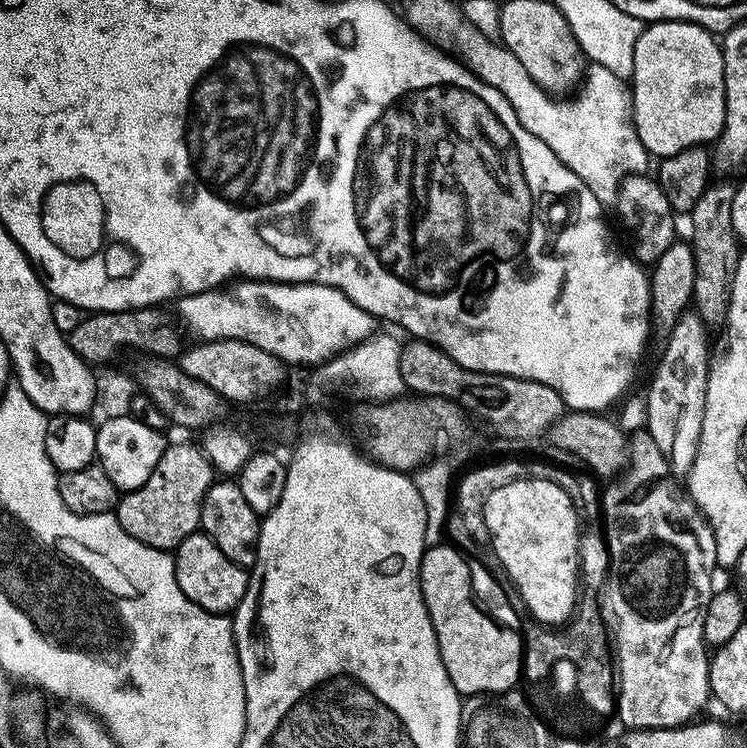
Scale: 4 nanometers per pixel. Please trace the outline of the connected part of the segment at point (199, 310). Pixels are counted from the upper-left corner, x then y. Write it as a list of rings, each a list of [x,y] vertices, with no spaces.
[[[241,279],[231,286],[219,290],[183,297],[179,301],[179,315],[197,332],[201,341],[241,340],[250,346],[258,346],[267,353],[276,355],[288,366],[308,364],[315,366],[335,359],[351,348],[357,348],[364,340],[369,340],[377,331],[378,321],[362,306],[354,306],[342,290],[325,284],[278,284],[267,280]]]

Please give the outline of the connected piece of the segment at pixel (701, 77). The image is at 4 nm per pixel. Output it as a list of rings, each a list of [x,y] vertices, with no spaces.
[[[662,20],[645,27],[634,46],[634,70],[630,81],[632,120],[642,146],[652,158],[678,154],[678,150],[711,145],[720,137],[726,118],[724,49],[717,37],[701,24]]]

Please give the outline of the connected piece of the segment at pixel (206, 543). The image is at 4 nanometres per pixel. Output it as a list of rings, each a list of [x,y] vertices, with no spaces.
[[[202,530],[190,533],[174,549],[174,555],[176,581],[178,586],[182,586],[182,594],[186,594],[190,602],[202,606],[202,610],[207,612],[235,613],[248,589],[249,573],[245,569],[230,562],[230,558],[226,558],[226,554],[222,554],[222,550],[218,550],[215,542]]]

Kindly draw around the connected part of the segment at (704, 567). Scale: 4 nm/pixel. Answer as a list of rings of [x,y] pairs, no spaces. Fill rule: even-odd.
[[[668,484],[654,485],[637,500],[623,500],[618,493],[605,491],[602,496],[602,527],[604,539],[608,542],[608,570],[602,596],[606,601],[606,620],[614,641],[618,716],[620,714],[623,727],[628,730],[679,728],[699,717],[704,703],[709,703],[709,660],[666,662],[652,660],[652,656],[656,656],[656,648],[664,648],[664,640],[672,636],[676,624],[684,624],[700,604],[710,602],[714,591],[712,571],[718,568],[712,527],[687,495],[678,496]]]

